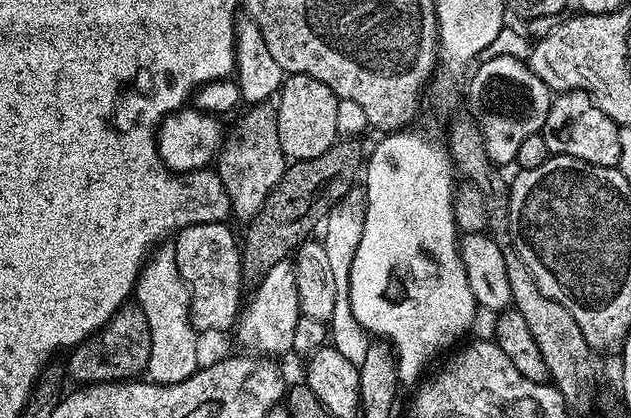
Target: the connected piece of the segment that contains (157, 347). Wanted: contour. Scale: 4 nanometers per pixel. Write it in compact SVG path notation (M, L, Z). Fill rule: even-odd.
M163 242L149 258L135 285L134 299L141 307L149 327L151 349L146 370L149 380L167 385L191 377L199 368L196 361L198 331L190 316L190 288L180 275L173 242Z

